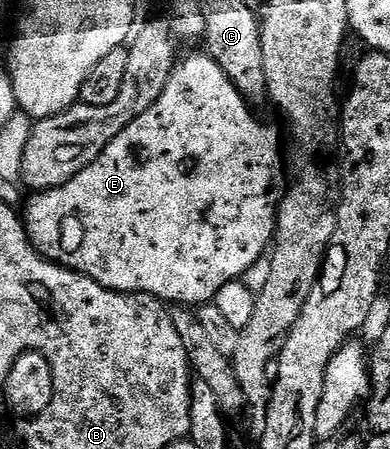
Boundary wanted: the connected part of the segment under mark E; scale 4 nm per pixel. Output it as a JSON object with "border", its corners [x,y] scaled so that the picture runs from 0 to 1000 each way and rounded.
{"border":[[[526,120],[487,125],[479,134],[459,131],[449,140],[410,218],[359,263],[349,263],[272,332],[205,388],[195,388],[151,419],[128,419],[64,448],[62,497],[67,519],[77,526],[87,555],[121,579],[156,588],[162,597],[185,597],[210,615],[236,619],[256,637],[285,641],[292,650],[341,650],[367,659],[390,659],[400,668],[433,673],[446,682],[536,679],[556,650],[579,630],[621,619],[631,604],[662,577],[685,568],[703,532],[703,494],[708,488],[708,437],[692,430],[703,401],[726,399],[728,356],[713,341],[713,303],[682,276],[669,276],[649,258],[644,234],[623,220],[605,192],[579,171],[574,156],[554,147],[544,127]]]}

